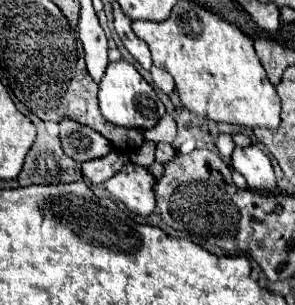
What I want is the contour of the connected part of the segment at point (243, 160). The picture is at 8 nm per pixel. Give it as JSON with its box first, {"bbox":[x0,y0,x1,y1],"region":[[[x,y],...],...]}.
{"bbox":[232,145,276,193],"region":[[[250,145],[248,149],[236,147],[236,151],[232,155],[232,167],[244,175],[250,189],[274,193],[276,175],[274,175],[272,163],[258,145]]]}

